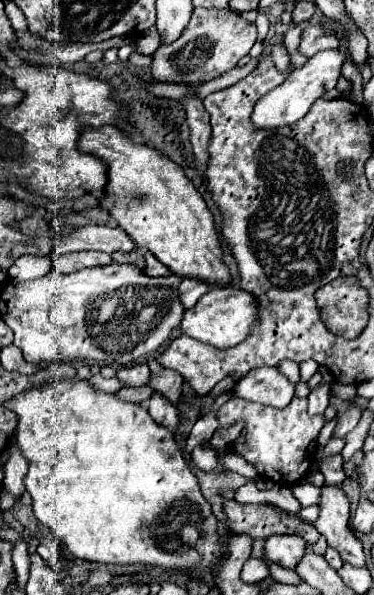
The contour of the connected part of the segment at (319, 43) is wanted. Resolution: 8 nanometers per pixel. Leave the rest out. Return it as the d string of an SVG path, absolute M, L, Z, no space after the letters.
M308 26L302 30L302 38L300 38L300 46L298 52L306 58L312 58L314 54L318 54L318 50L332 50L332 48L340 48L342 46L342 38L336 34L324 34L324 30L320 26Z

